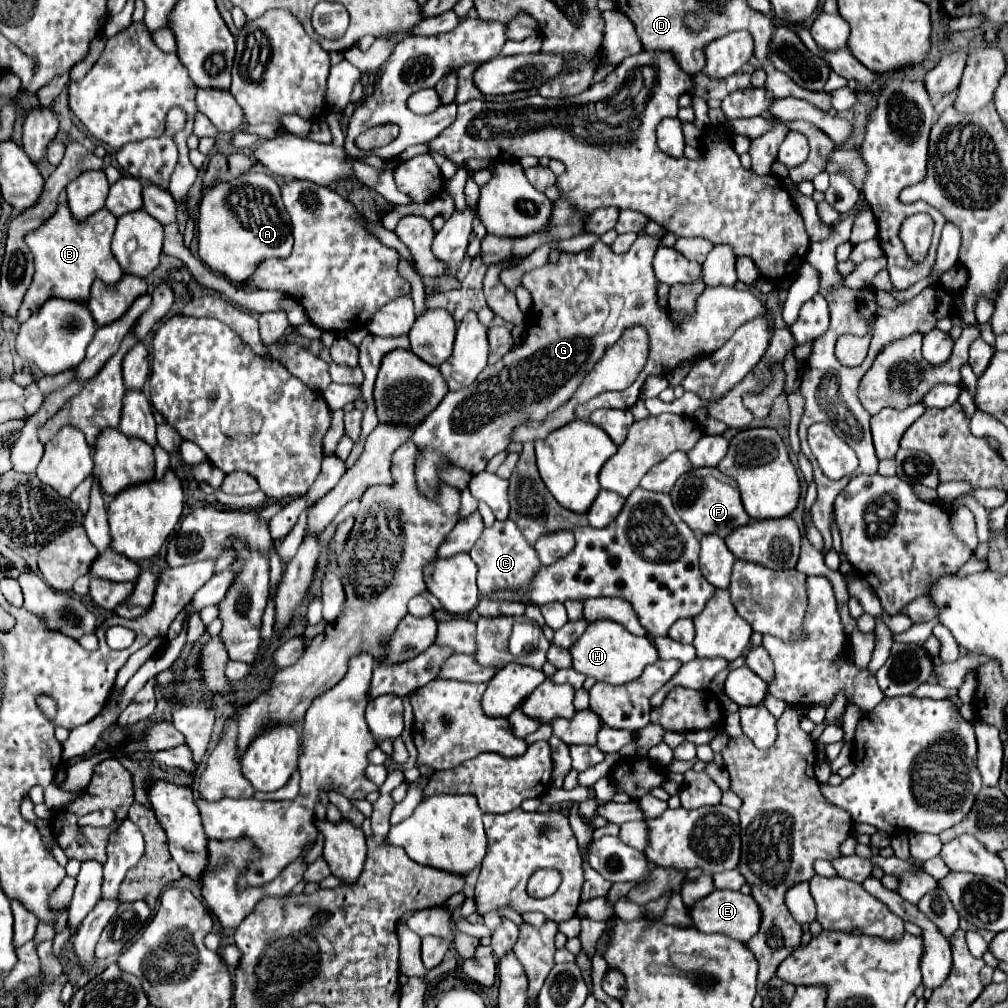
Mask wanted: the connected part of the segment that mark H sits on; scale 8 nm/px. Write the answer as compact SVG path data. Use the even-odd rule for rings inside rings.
M594 621L588 625L584 635L572 645L572 667L596 681L604 681L610 685L624 685L632 679L638 679L644 667L656 663L660 659L658 649L648 641L648 637L638 637L628 633L622 625L614 621Z

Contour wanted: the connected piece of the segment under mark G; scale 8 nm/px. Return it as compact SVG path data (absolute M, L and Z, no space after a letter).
M638 237L636 243L630 247L628 253L616 255L608 245L596 243L588 251L580 253L564 253L560 257L560 263L556 265L544 265L540 269L534 269L526 273L522 279L522 285L532 293L532 311L526 319L526 341L522 345L512 347L496 365L486 367L478 379L466 387L464 391L450 391L440 401L440 405L420 423L420 427L414 431L412 441L420 447L418 463L416 463L416 477L418 487L424 495L434 497L436 487L440 483L438 469L444 461L452 461L454 465L466 469L468 473L476 475L484 471L486 463L500 451L504 451L510 443L510 433L514 427L522 425L528 419L540 421L550 411L558 409L562 403L566 403L576 387L580 385L582 377L592 369L592 365L602 357L602 351L616 343L616 339L622 335L622 331L638 323L648 331L650 337L650 355L648 363L638 375L638 379L624 391L618 393L606 393L606 407L608 409L630 409L638 397L644 381L650 375L668 375L672 369L682 365L684 361L696 361L706 355L712 355L712 351L718 351L732 335L734 331L750 321L752 317L765 313L771 331L773 331L773 319L768 309L760 303L760 299L752 291L738 291L732 287L706 287L702 295L696 299L694 311L688 315L682 315L680 319L674 319L674 313L668 307L662 307L658 303L656 293L652 291L652 257L660 245L658 237Z

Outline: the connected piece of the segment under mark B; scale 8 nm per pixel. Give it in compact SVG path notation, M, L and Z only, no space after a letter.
M64 203L58 205L56 213L46 219L38 229L30 231L24 241L34 255L36 273L30 289L24 295L24 303L16 315L16 321L24 323L48 297L86 301L94 279L102 279L108 285L116 283L124 273L120 271L120 265L110 251L114 227L116 217L106 207L102 211L92 213L86 221L76 221L70 215L70 207Z

